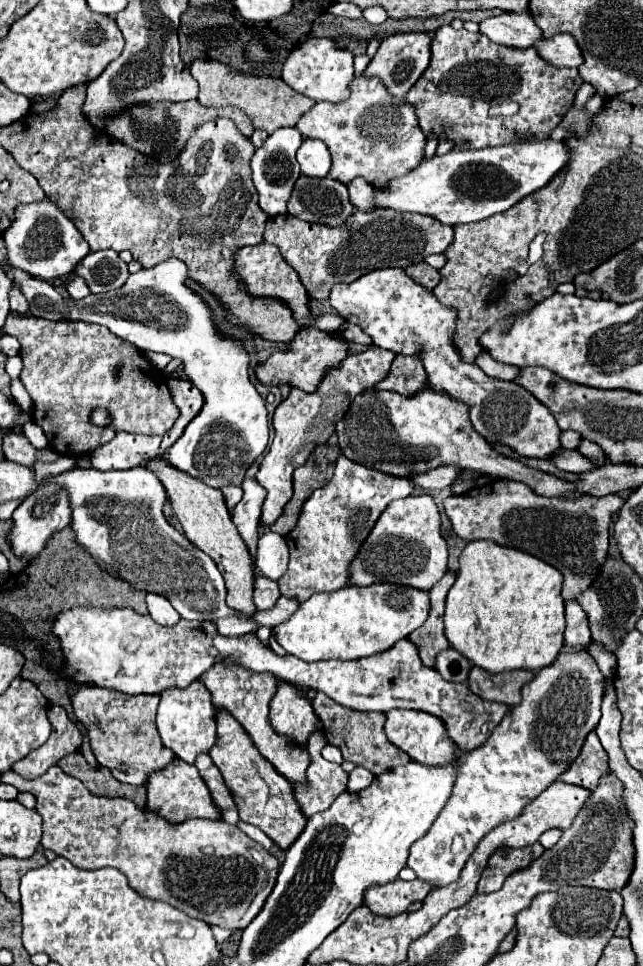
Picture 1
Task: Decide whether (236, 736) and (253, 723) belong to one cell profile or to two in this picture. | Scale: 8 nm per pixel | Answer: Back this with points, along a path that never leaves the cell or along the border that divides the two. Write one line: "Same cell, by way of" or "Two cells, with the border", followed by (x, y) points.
Two cells, with the border (232, 715), (234, 719), (238, 720), (238, 723), (242, 724), (244, 731), (246, 731), (246, 733), (250, 736), (251, 742), (254, 743), (255, 747)

